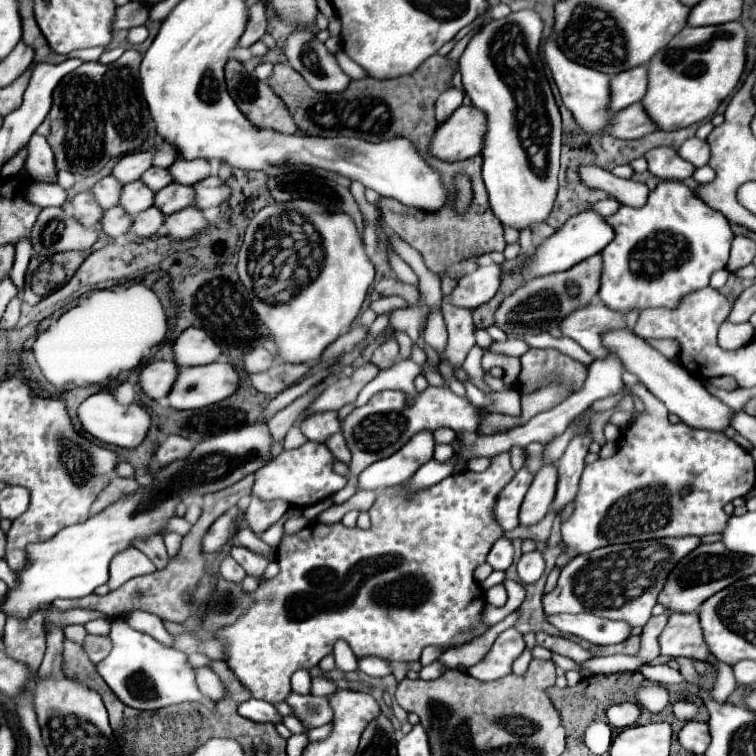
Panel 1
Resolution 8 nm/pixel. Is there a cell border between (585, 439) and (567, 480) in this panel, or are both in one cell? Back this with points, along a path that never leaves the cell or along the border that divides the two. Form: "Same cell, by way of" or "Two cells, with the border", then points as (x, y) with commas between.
Same cell, by way of (577, 443)

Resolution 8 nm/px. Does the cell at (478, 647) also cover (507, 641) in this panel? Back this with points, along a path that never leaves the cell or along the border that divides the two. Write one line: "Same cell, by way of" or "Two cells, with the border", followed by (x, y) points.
Two cells, with the border (466, 670), (475, 666), (490, 651), (496, 638), (505, 629), (513, 628)

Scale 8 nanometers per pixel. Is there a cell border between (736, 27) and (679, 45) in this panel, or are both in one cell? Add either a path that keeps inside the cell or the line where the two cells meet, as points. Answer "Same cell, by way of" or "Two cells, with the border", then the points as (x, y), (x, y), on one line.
Same cell, by way of (707, 33)

